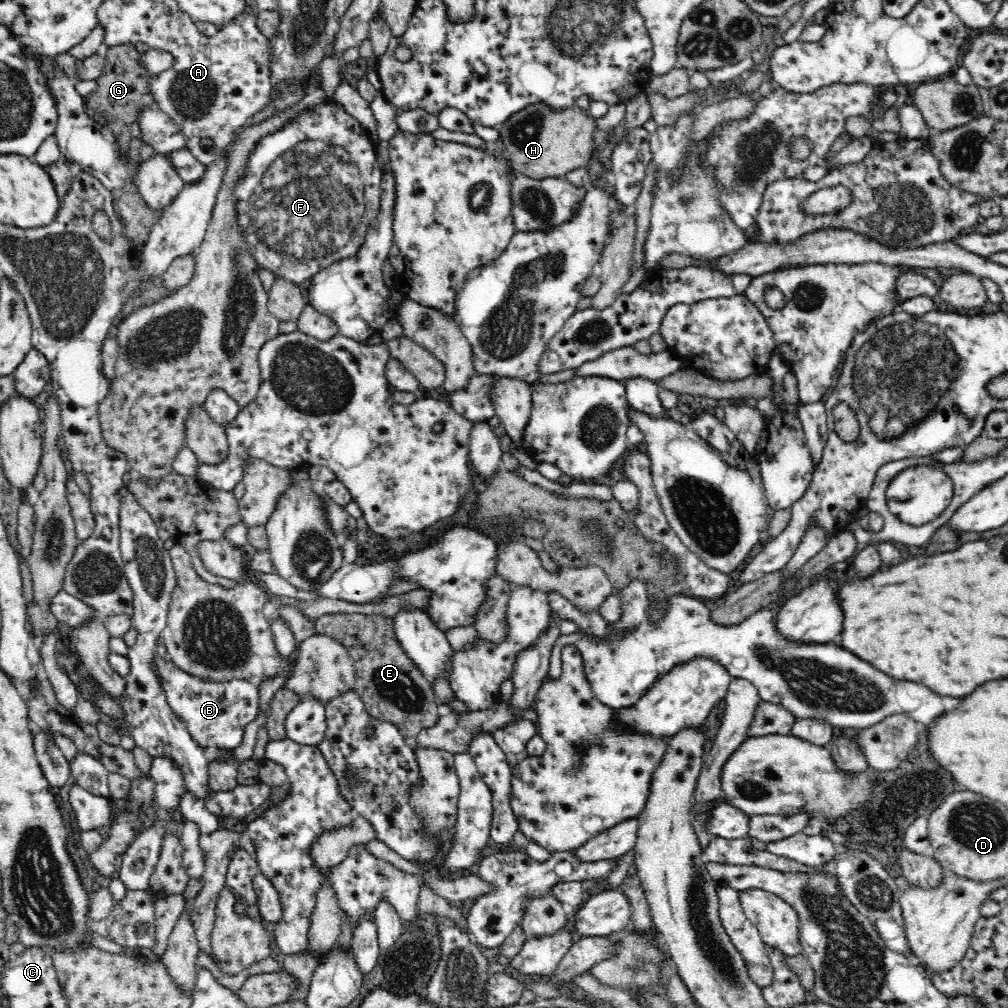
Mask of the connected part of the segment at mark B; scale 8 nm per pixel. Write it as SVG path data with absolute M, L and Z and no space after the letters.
M163 653L155 658L155 664L167 701L198 746L203 750L232 750L240 746L245 730L259 715L258 687L244 678L226 681L198 678L162 656Z

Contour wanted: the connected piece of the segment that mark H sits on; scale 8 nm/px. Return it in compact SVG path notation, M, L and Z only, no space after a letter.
M534 103L496 126L510 165L533 179L562 178L571 170L586 167L592 155L592 134L596 123L574 105L563 111L550 111L544 103Z

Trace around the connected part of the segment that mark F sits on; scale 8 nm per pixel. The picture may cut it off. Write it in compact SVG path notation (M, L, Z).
M333 101L320 102L312 108L302 108L294 118L290 118L280 130L274 130L258 140L258 144L250 150L248 160L244 164L242 176L234 182L234 213L236 213L236 223L243 236L243 242L251 254L251 258L261 269L268 269L275 278L282 278L290 285L299 286L306 280L312 280L318 272L329 268L346 258L352 258L360 251L362 244L366 240L364 229L372 225L378 213L381 211L381 172L376 161L375 143L369 137L365 128L352 116Z

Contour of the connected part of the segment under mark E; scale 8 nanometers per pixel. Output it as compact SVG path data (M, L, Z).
M339 613L325 614L315 620L316 632L330 638L337 639L342 643L348 654L353 658L357 677L354 690L363 700L368 714L374 719L388 722L396 726L402 737L411 740L416 737L420 730L434 727L440 718L437 712L439 702L434 695L433 687L430 682L420 673L420 669L406 656L400 641L395 635L394 621L390 617L379 614L345 614Z

